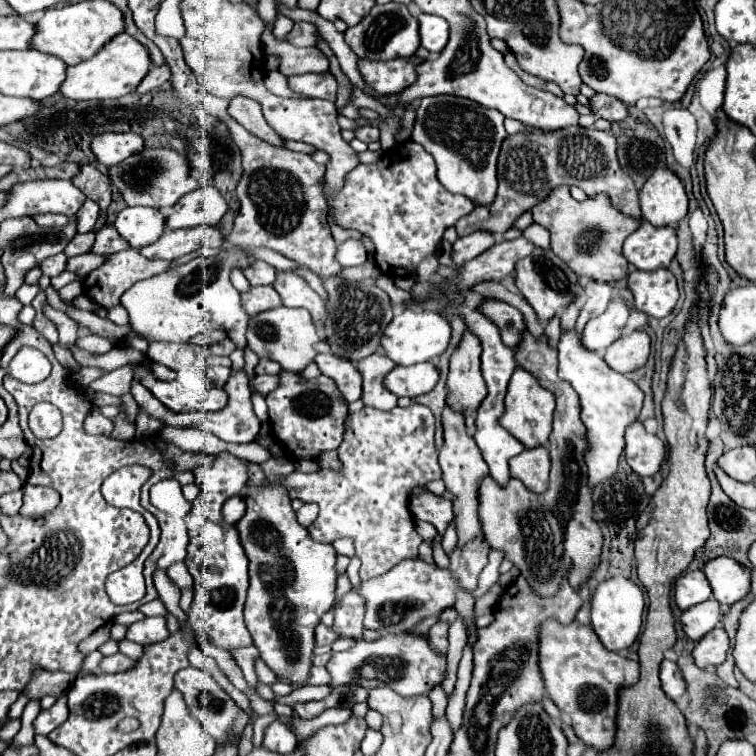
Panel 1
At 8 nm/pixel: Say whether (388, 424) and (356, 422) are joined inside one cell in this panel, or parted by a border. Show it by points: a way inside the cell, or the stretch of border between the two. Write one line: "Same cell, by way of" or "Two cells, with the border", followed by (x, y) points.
Same cell, by way of (356, 426)

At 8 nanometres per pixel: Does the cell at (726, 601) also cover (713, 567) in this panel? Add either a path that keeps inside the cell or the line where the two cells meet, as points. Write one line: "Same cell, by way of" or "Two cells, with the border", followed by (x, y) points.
Same cell, by way of (722, 582)

